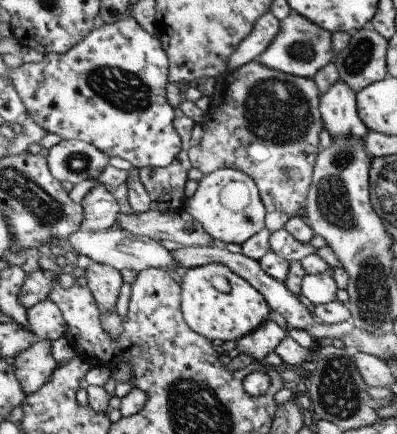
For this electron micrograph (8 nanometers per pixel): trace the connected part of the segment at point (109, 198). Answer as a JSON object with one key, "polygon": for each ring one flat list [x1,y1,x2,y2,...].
{"polygon":[[99,183,81,204,85,207,85,218,81,227,83,232,106,231,118,226,121,207,116,197,106,191,104,184]]}

